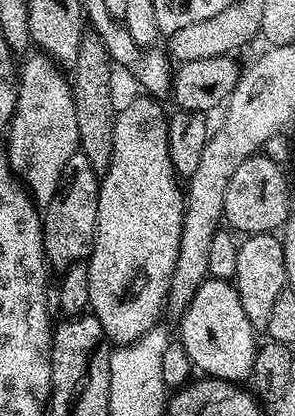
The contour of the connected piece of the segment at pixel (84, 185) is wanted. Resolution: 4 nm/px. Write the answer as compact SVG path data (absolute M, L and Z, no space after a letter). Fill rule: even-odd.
M82 151L75 153L73 159L65 163L65 171L61 171L61 179L57 183L57 195L49 199L41 213L43 256L52 270L62 271L90 258L97 231L100 180L100 174L93 171L89 159Z

